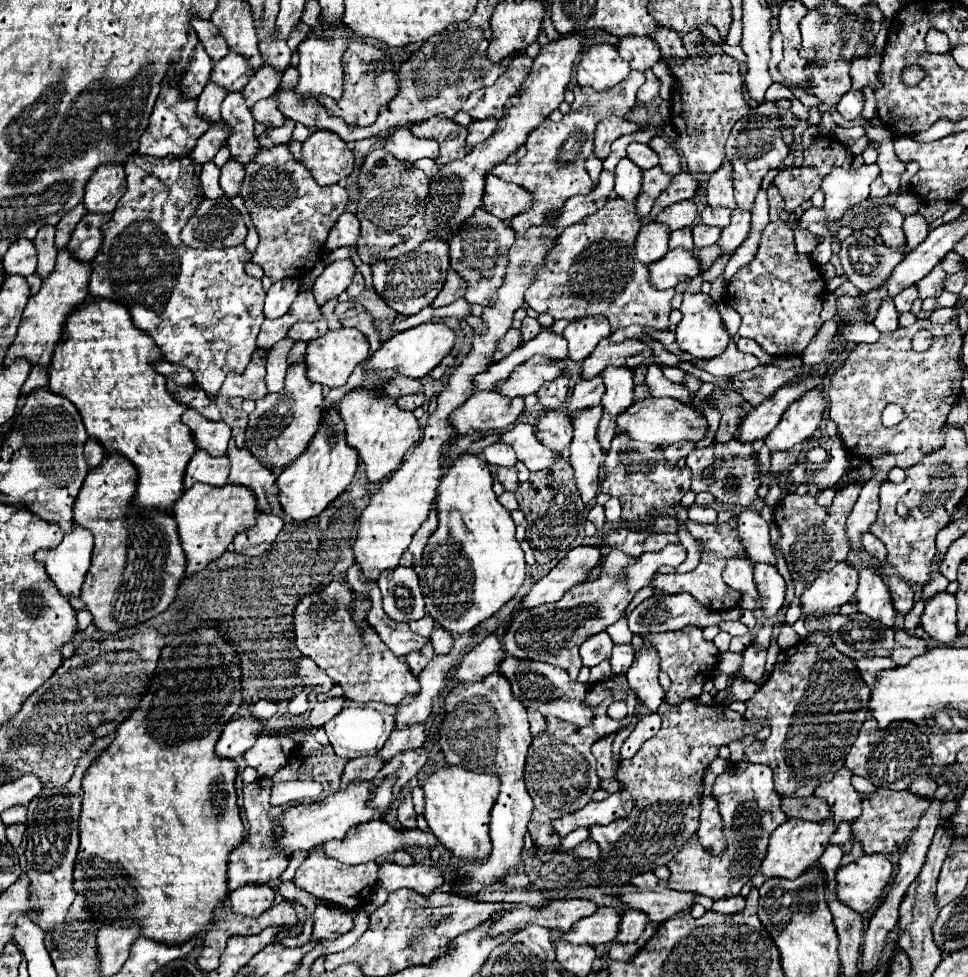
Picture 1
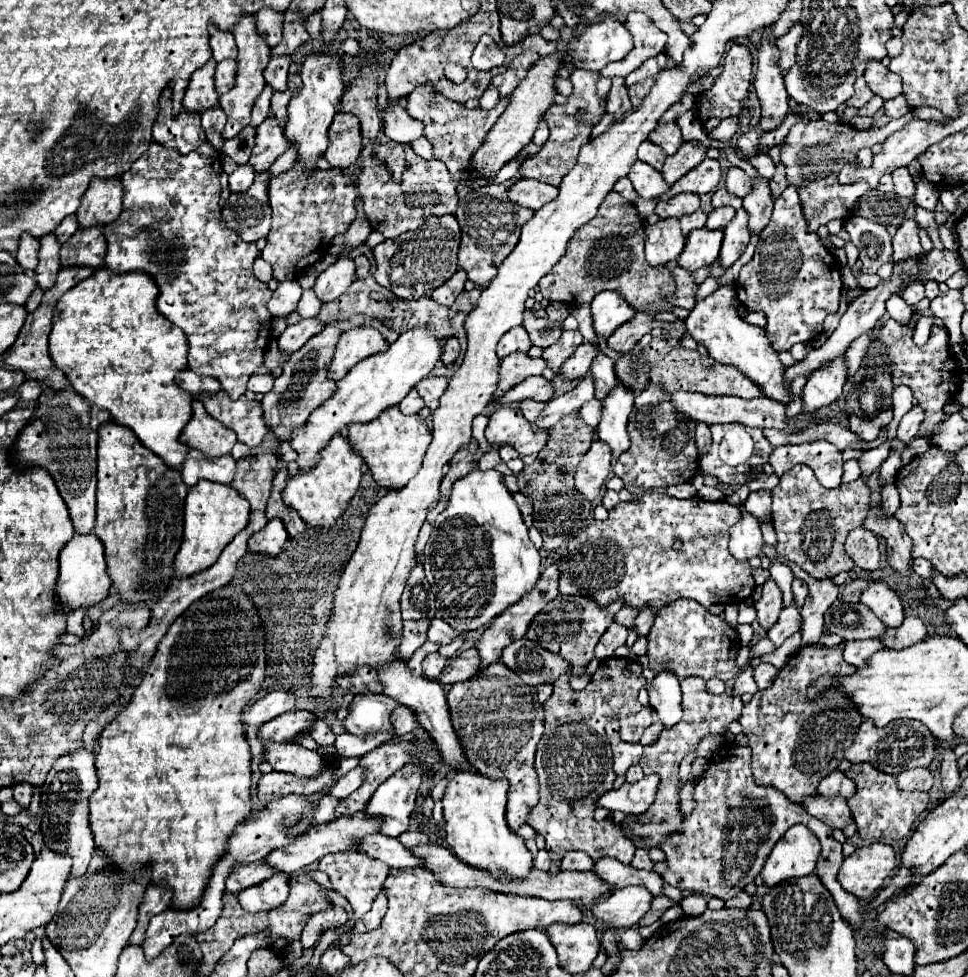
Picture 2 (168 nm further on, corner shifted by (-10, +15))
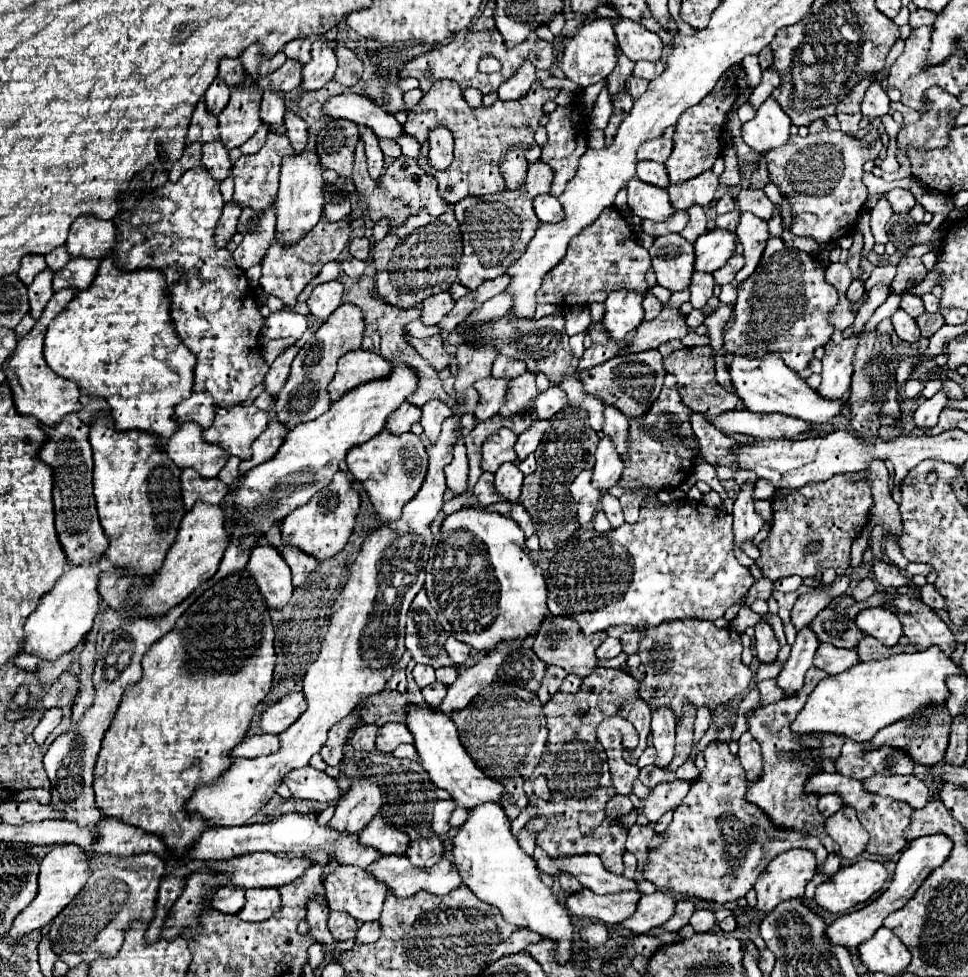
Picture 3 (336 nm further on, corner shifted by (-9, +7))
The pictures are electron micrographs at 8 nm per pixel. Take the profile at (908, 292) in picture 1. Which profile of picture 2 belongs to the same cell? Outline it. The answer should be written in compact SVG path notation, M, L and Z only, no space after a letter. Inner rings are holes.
M911 281L911 283L907 283L907 287L903 289L901 297L905 299L907 305L919 303L919 301L925 297L925 287L923 287L923 283L921 283L921 281Z

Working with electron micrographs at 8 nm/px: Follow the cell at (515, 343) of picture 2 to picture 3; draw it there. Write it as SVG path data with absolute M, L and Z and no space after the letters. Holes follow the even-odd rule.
M498 355L496 361L494 361L494 367L492 367L492 377L508 377L508 379L514 379L514 377L522 375L524 371L526 371L526 365L522 361L514 361L510 357Z

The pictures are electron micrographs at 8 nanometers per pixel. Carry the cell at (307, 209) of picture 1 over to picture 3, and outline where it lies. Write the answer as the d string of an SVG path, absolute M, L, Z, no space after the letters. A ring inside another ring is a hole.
M320 219L316 229L312 229L308 233L308 237L304 237L304 241L298 241L292 247L282 247L274 241L274 245L268 249L268 255L262 261L260 287L264 289L264 293L280 297L284 301L284 305L294 305L300 291L320 273L322 265L328 261L340 259L340 253L344 251L346 243L350 239L350 231L352 231L350 223L346 223L344 219L338 223L330 223L326 219Z

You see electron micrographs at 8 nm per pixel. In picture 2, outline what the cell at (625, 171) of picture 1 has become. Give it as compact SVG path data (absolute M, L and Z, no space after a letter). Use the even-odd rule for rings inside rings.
M639 159L631 165L631 171L629 171L627 177L631 179L635 191L637 191L641 197L645 197L645 199L659 197L659 195L663 195L663 193L669 189L669 185L667 185L665 179L661 177L661 173L659 173L657 169L653 169L651 165L639 161Z

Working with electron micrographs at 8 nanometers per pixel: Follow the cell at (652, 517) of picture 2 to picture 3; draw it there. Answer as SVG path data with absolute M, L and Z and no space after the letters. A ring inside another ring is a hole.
M680 499L668 505L646 503L640 509L638 523L624 523L622 527L606 533L598 533L594 529L584 531L556 551L546 577L548 607L552 615L576 619L584 635L604 631L610 625L628 623L644 629L694 615L714 621L724 617L724 611L742 599L754 583L750 571L736 561L732 541L732 515L724 509L716 511L706 507L702 501L692 499Z

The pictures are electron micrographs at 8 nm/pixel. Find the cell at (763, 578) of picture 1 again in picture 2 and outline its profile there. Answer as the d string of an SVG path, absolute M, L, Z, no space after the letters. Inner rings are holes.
M767 579L763 585L763 595L755 603L757 621L763 625L763 629L769 629L777 621L777 617L781 613L781 597L783 597L783 593L781 593L779 585L773 579Z

